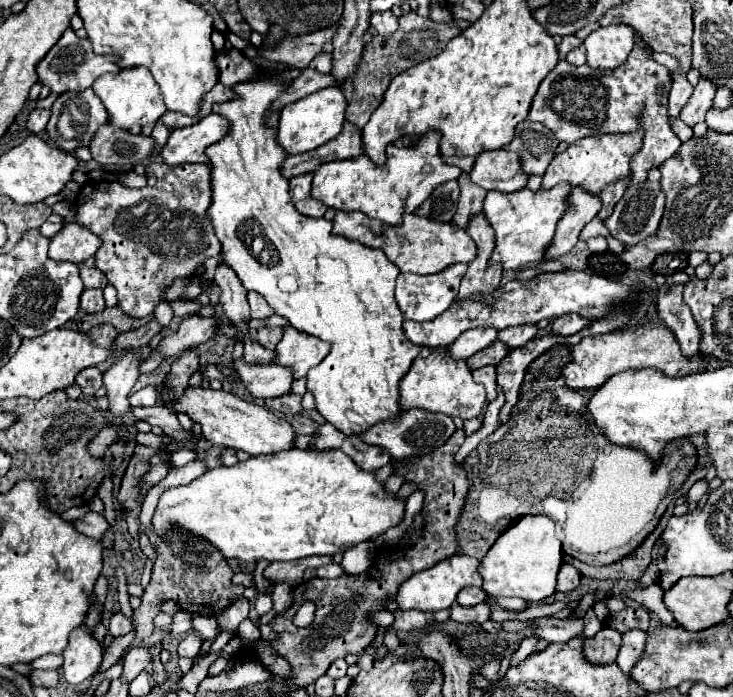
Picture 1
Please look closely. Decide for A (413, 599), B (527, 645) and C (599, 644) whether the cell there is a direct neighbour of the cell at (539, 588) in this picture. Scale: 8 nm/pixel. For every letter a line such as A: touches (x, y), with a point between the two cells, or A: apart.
A: touches (480, 573)
B: apart
C: apart

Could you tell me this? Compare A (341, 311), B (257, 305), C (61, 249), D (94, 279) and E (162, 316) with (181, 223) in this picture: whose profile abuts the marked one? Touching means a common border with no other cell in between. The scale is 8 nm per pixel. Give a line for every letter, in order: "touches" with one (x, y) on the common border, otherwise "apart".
A: touches (209, 208)
B: apart
C: touches (94, 234)
D: touches (103, 273)
E: touches (154, 307)

